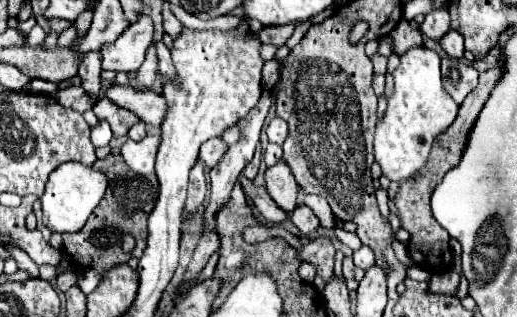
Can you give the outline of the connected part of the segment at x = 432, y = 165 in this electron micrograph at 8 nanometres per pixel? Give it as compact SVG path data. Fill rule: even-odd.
M491 68L487 72L483 72L479 76L479 84L477 88L465 98L465 102L459 106L459 114L455 118L455 122L449 126L449 130L445 134L441 134L435 144L433 144L433 150L431 150L431 156L429 156L429 162L427 166L411 180L407 182L401 182L401 188L399 188L399 194L395 198L395 206L397 206L397 212L399 212L399 218L401 218L401 226L411 234L411 240L409 240L409 254L411 258L417 262L417 266L437 274L437 272L447 272L449 266L451 266L451 250L449 250L449 234L437 224L437 220L433 218L431 214L431 208L429 208L429 198L435 190L435 186L443 180L443 176L453 168L457 166L459 162L459 156L465 148L465 140L467 140L467 134L477 118L477 114L481 112L491 88L495 86L495 82L499 80L499 68Z

